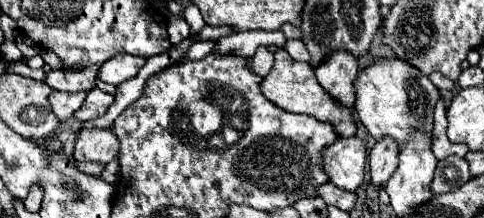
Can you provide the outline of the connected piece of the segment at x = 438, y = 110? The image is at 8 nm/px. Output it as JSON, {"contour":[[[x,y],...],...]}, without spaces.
{"contour":[[[439,99],[435,105],[435,131],[433,131],[433,147],[431,151],[435,153],[437,159],[445,159],[449,155],[467,155],[467,147],[459,143],[451,143],[447,139],[447,119],[445,119],[445,101]]]}

